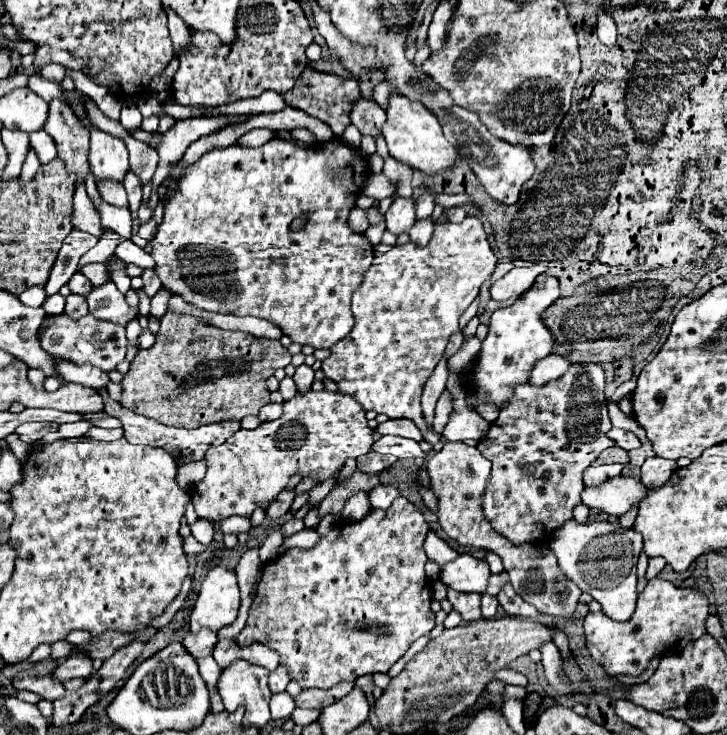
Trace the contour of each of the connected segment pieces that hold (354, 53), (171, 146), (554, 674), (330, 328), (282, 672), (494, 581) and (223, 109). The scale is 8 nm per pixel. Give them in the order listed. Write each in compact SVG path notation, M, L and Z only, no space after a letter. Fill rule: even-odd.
M312 8L314 12L314 20L316 20L316 28L318 32L324 36L326 44L330 50L334 50L340 58L342 64L354 74L358 76L362 68L382 68L382 64L376 62L374 58L374 48L362 48L362 46L352 46L352 42L348 42L348 38L344 38L330 22L328 12L322 8Z
M204 116L204 118L178 120L176 126L164 134L164 138L158 146L160 162L158 162L158 170L152 178L152 190L158 190L164 184L164 180L168 178L168 166L182 158L182 154L186 152L190 142L194 142L200 136L210 134L218 128L224 128L226 124L234 124L234 116L218 116L218 118Z
M544 642L538 650L542 652L542 666L544 666L548 682L558 690L558 694L574 694L566 686L560 686L560 678L558 678L558 672L560 672L560 654L558 654L558 648L554 646L554 642Z
M272 138L270 142L266 142L260 148L244 148L244 146L232 144L232 146L226 146L226 148L220 148L220 150L210 150L198 162L194 162L192 166L186 166L182 170L182 174L176 180L176 188L164 200L162 224L158 226L156 236L150 240L152 258L156 262L154 270L160 276L164 288L168 288L174 294L180 294L186 302L194 304L196 308L210 310L210 312L220 312L220 314L264 318L264 320L274 322L296 344L302 344L302 346L310 344L314 348L330 348L352 330L354 318L352 318L352 312L350 312L350 298L352 298L354 290L360 286L360 282L364 278L364 272L368 270L368 266L372 264L372 258L374 258L374 250L372 250L372 244L368 242L368 238L364 234L352 232L346 224L346 218L348 218L350 210L354 208L354 198L352 196L356 192L360 192L360 186L364 184L366 174L368 174L368 164L354 152L354 148L350 148L350 146L346 146L344 142L338 142L338 140L324 142L316 148L302 148L302 146L292 144L288 140ZM300 214L308 214L308 222L302 230L292 232L290 224Z
M278 666L274 672L270 672L270 690L276 694L276 692L282 692L286 690L290 678L288 678L288 672L284 666Z
M506 570L500 572L500 574L492 574L492 576L490 576L490 582L488 582L486 594L496 596L496 594L502 590L502 586L504 586L506 582L508 582L508 572L506 572Z
M267 90L256 96L256 98L248 98L248 100L240 100L240 102L232 102L228 106L220 106L208 112L210 116L218 116L218 114L262 114L262 112L276 112L282 110L286 106L281 94L272 90Z

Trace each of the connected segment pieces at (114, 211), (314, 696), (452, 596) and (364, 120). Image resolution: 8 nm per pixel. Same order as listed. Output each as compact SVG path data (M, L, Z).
M106 202L94 204L96 210L102 216L102 226L106 230L112 230L116 234L120 234L124 240L132 238L132 218L130 218L130 210L128 208L114 208Z
M338 682L336 686L332 686L328 690L308 688L308 690L302 690L294 700L296 700L298 708L316 708L316 710L320 710L320 708L336 702L338 698L346 696L352 688L354 688L352 682Z
M448 588L448 600L452 600L454 610L458 610L464 620L480 618L480 594L462 594Z
M360 98L350 114L352 124L360 130L360 134L368 134L372 138L378 138L382 134L382 126L386 122L386 112L372 100Z

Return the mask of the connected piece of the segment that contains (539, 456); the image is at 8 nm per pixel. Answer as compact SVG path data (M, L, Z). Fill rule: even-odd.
M572 364L566 374L546 386L524 384L516 388L512 402L508 402L490 432L478 442L478 450L492 462L492 476L482 496L482 508L492 528L514 544L542 544L548 542L552 532L564 522L572 520L574 506L582 504L580 492L586 488L582 472L610 446L614 440L606 436L612 428L606 398L604 398L604 372L598 364Z

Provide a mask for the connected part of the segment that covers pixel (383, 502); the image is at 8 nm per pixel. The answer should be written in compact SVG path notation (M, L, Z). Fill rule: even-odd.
M376 486L376 488L372 488L368 494L370 494L370 504L372 504L372 508L386 508L386 506L390 506L390 498L392 498L392 492L394 494L398 494L398 490L396 488L392 488L392 486Z

